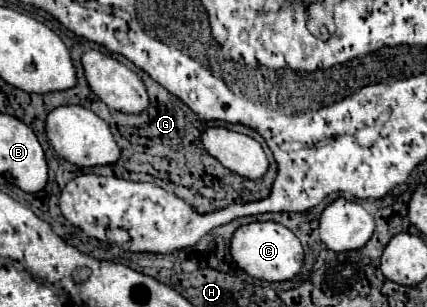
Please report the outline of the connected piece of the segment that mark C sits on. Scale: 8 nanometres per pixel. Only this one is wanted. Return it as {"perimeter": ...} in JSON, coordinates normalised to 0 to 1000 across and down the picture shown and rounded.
{"perimeter":[[[590,723],[562,736],[543,769],[539,821],[548,853],[571,886],[581,886],[590,906],[623,912],[623,919],[684,912],[712,860],[712,814],[703,782],[689,769],[689,756],[679,756],[670,736],[651,723]]]}

